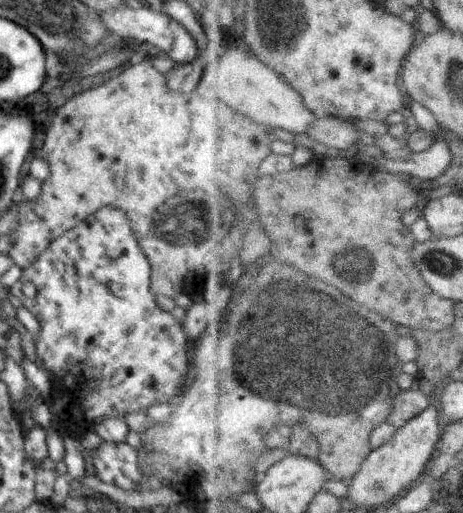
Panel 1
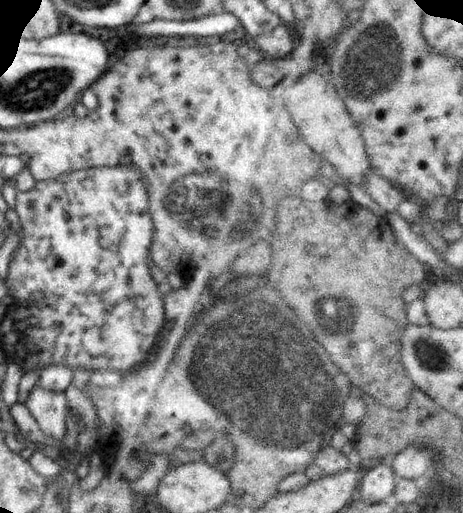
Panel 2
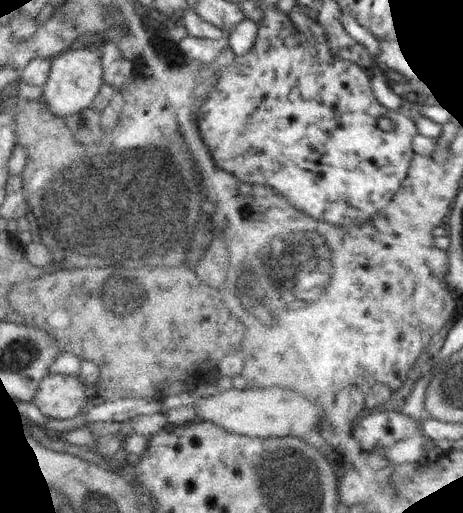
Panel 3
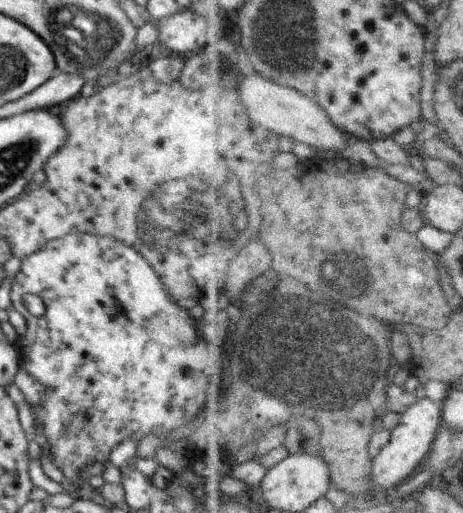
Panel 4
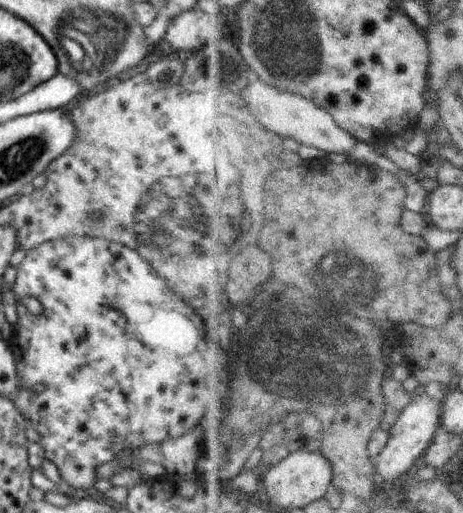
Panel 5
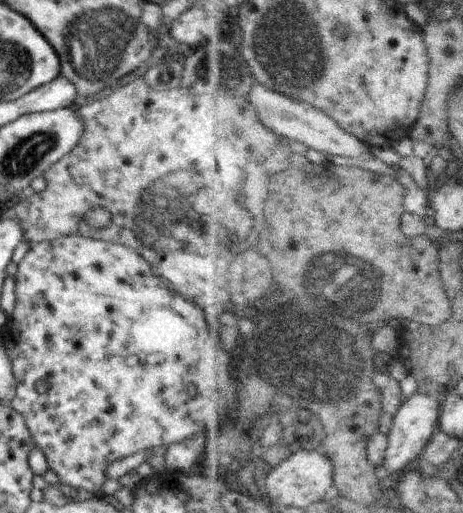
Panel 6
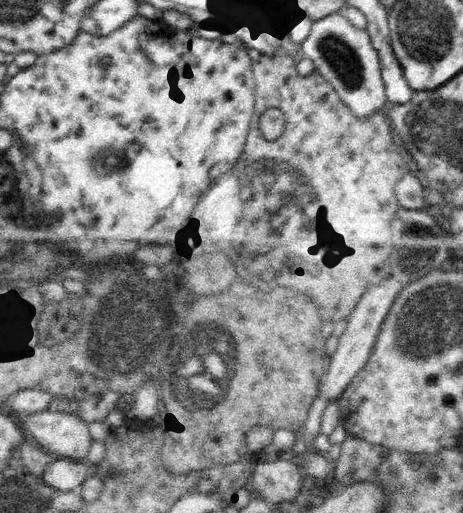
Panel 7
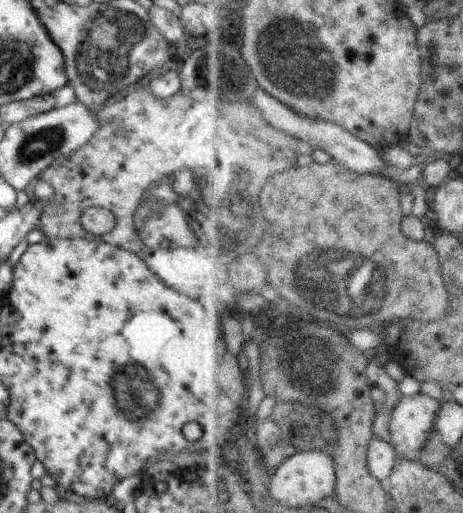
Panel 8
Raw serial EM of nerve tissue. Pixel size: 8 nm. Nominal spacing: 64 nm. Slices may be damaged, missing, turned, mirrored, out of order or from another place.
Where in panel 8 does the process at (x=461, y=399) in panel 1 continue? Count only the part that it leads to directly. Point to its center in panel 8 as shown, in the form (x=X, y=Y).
(x=454, y=423)

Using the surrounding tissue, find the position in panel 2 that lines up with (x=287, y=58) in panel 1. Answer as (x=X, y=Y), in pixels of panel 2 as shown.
(x=363, y=97)

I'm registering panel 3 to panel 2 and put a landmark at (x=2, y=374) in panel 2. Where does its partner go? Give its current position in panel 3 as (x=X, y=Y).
(x=284, y=4)

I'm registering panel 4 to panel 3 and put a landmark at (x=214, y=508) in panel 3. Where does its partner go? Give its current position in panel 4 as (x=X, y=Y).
(x=362, y=41)

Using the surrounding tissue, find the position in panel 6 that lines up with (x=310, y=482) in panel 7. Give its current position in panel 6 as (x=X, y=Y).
(x=456, y=174)

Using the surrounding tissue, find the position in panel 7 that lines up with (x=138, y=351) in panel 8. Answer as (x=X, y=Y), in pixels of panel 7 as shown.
(x=139, y=161)

